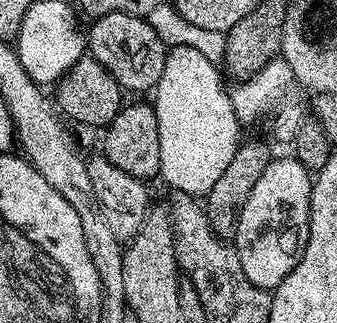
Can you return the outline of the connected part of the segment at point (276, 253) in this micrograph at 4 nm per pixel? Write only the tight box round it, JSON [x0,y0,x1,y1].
[233,157,312,289]

